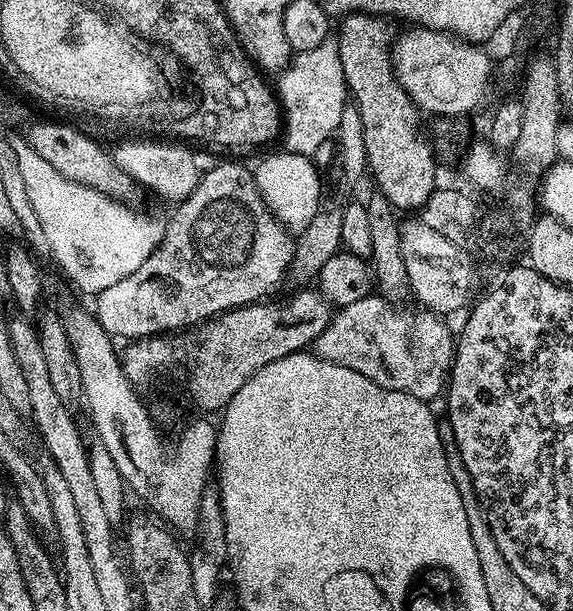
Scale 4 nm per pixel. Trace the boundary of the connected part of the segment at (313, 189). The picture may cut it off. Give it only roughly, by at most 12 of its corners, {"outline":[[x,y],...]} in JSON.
{"outline":[[279,149],[253,180],[290,232],[323,206],[322,172],[307,155]]}

